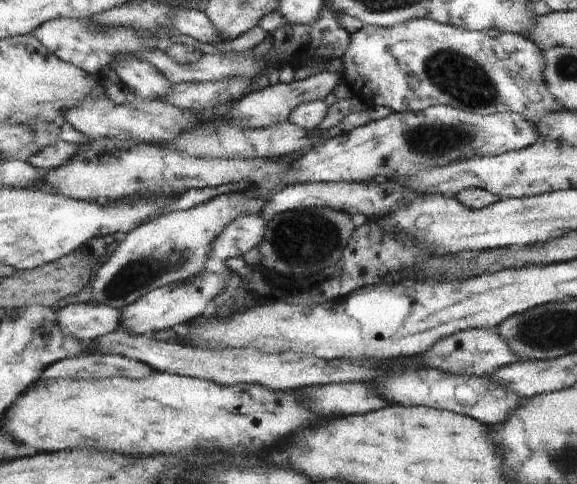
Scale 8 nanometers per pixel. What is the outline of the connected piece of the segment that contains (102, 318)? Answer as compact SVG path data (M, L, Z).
M97 303L69 304L57 309L55 323L67 336L88 342L122 327L121 310Z

